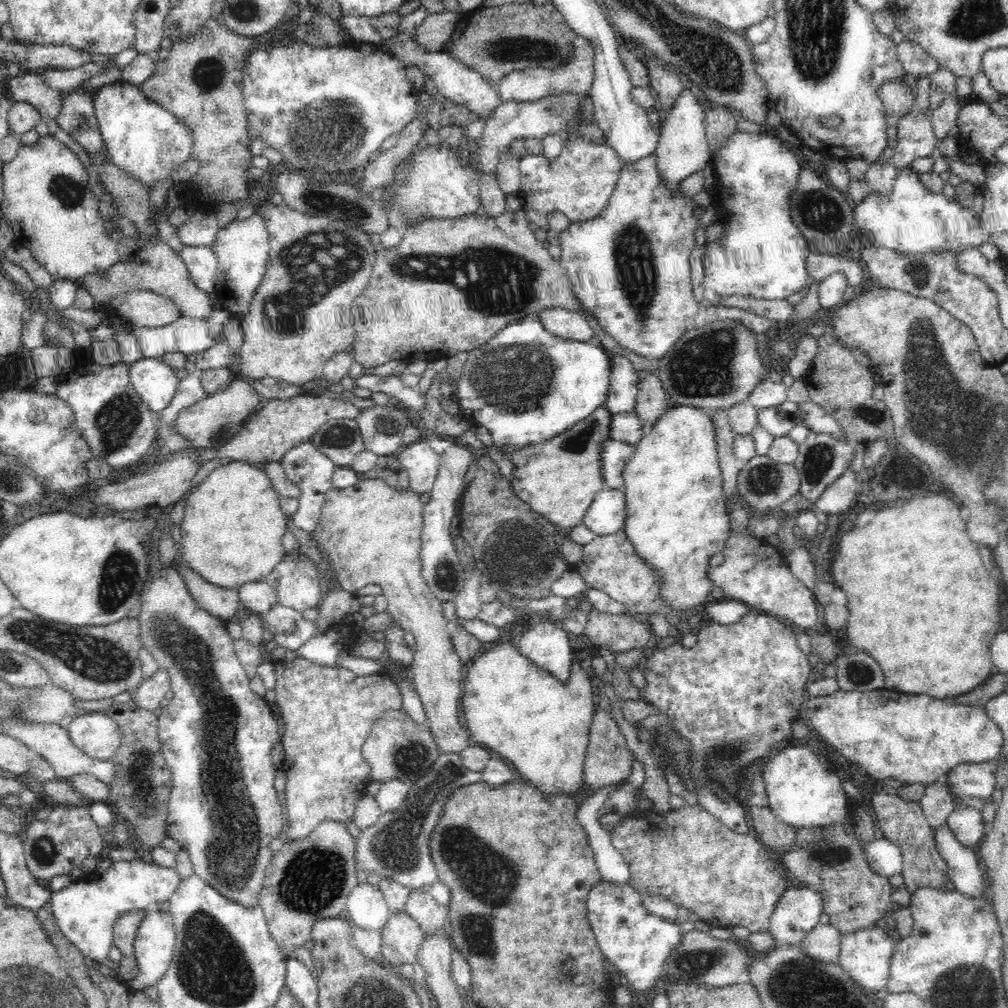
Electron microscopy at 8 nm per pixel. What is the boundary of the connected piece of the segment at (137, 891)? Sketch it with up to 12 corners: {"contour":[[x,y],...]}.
{"contour":[[177,854],[113,862],[52,892],[59,929],[108,958],[114,922],[166,902]]}

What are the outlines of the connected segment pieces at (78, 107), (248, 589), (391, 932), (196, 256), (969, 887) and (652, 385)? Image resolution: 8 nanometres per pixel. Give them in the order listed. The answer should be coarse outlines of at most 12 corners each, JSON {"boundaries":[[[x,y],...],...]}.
{"boundaries":[[[68,90],[56,122],[87,154],[105,144],[95,94]],[[247,582],[237,588],[246,612],[265,615],[278,603],[273,586]],[[406,912],[382,928],[382,961],[414,964],[424,933]],[[211,246],[179,252],[191,281],[215,293],[218,259]],[[947,824],[935,846],[960,894],[980,898],[984,874],[973,847]],[[638,372],[635,413],[643,434],[673,403],[653,372]]]}

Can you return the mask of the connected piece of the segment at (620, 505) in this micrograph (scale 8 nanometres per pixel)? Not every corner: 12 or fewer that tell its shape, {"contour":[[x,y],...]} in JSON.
{"contour":[[624,492],[596,494],[581,523],[595,536],[616,534],[626,520]]}

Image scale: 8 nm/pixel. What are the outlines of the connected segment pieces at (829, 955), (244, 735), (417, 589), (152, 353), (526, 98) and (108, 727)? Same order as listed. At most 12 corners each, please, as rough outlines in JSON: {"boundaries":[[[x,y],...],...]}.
{"boundaries":[[[814,926],[801,949],[818,962],[839,965],[841,932]],[[180,572],[142,590],[170,675],[167,837],[259,903],[283,836],[272,748],[226,623]],[[383,478],[326,492],[309,534],[339,588],[381,587],[415,638],[441,752],[472,744],[464,669],[422,577],[420,495]],[[181,317],[161,328],[124,321],[145,358],[215,345],[211,322]],[[574,38],[554,70],[531,67],[499,82],[504,102],[534,102],[554,94],[586,96],[594,47]],[[102,712],[80,713],[67,729],[90,758],[110,761],[119,726]]]}

